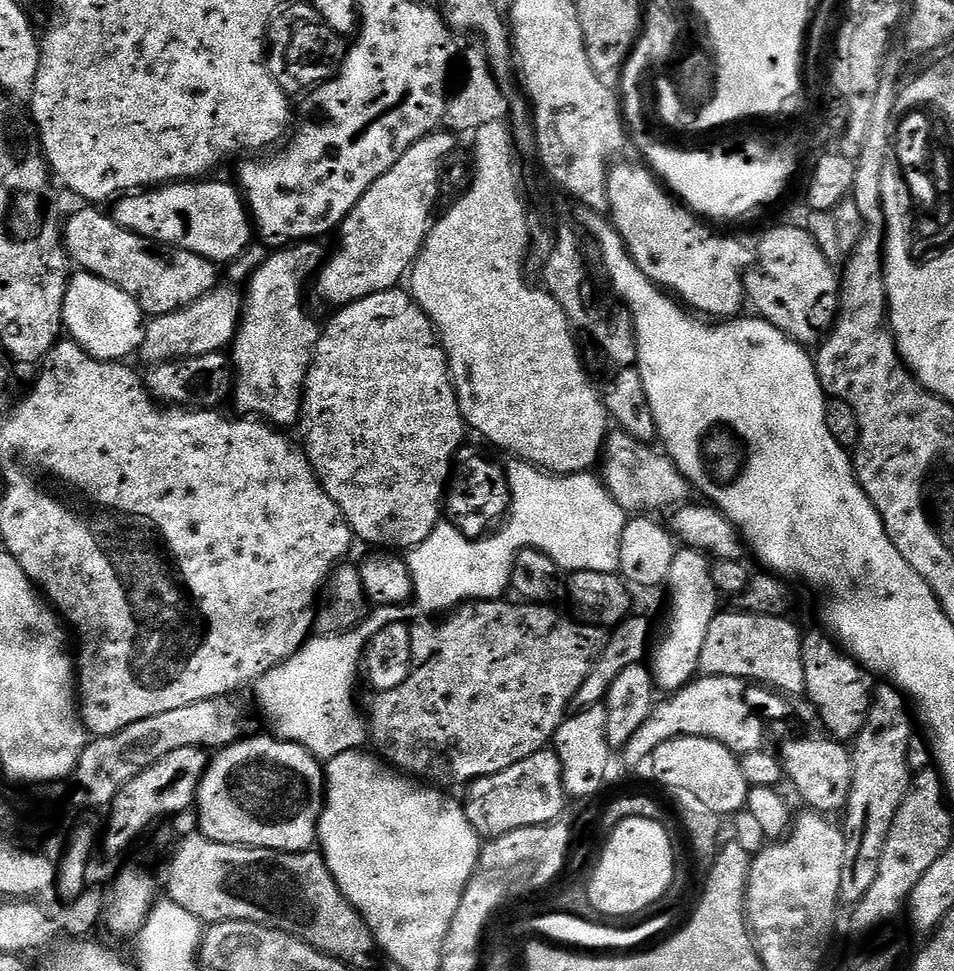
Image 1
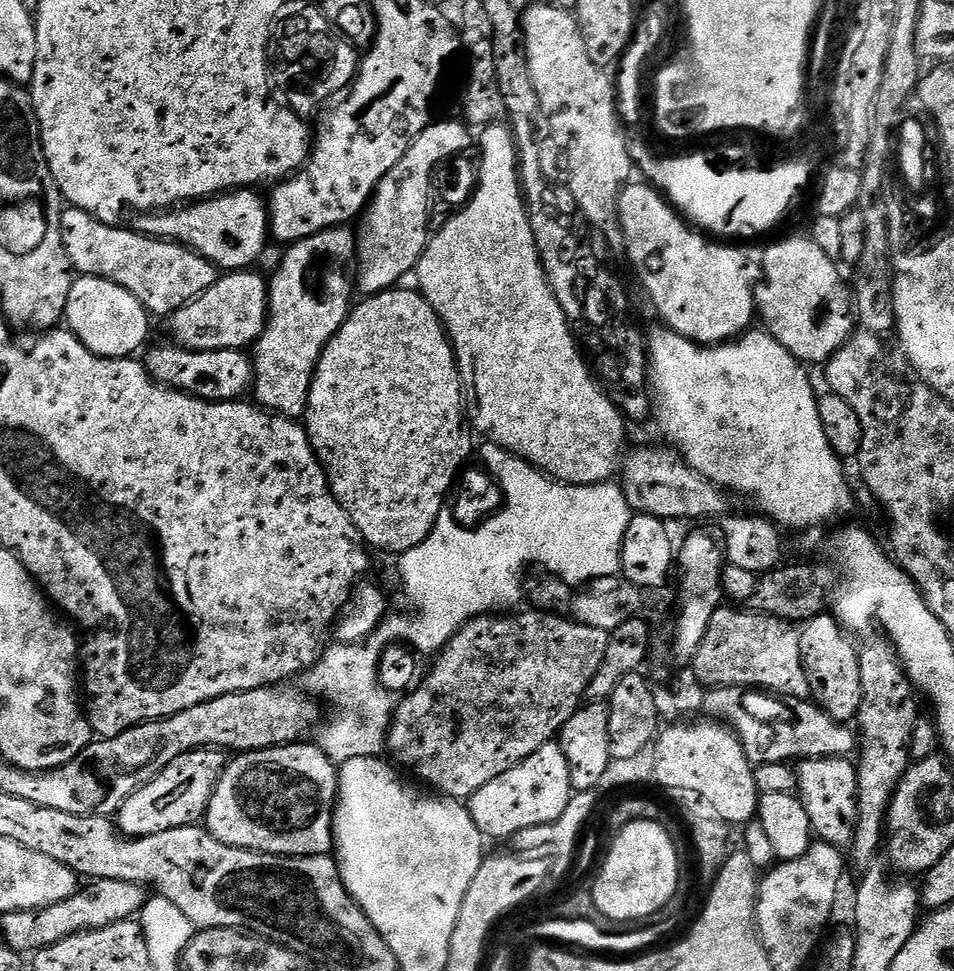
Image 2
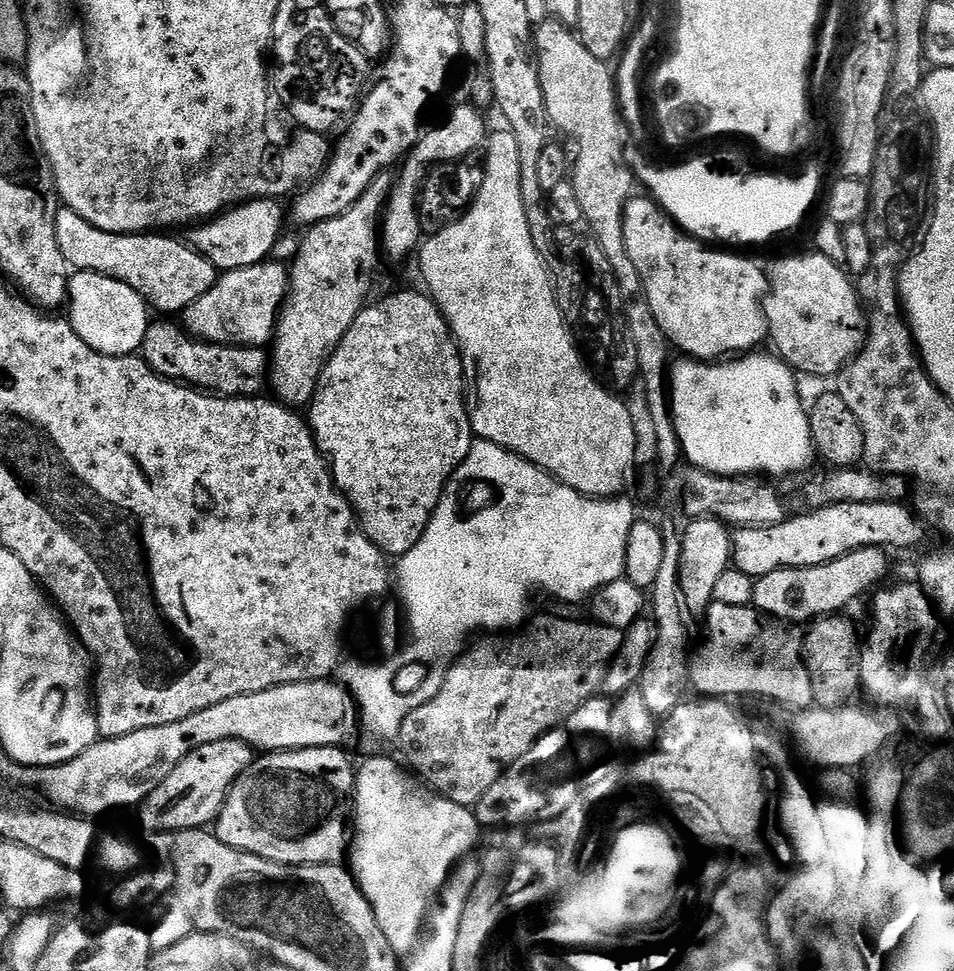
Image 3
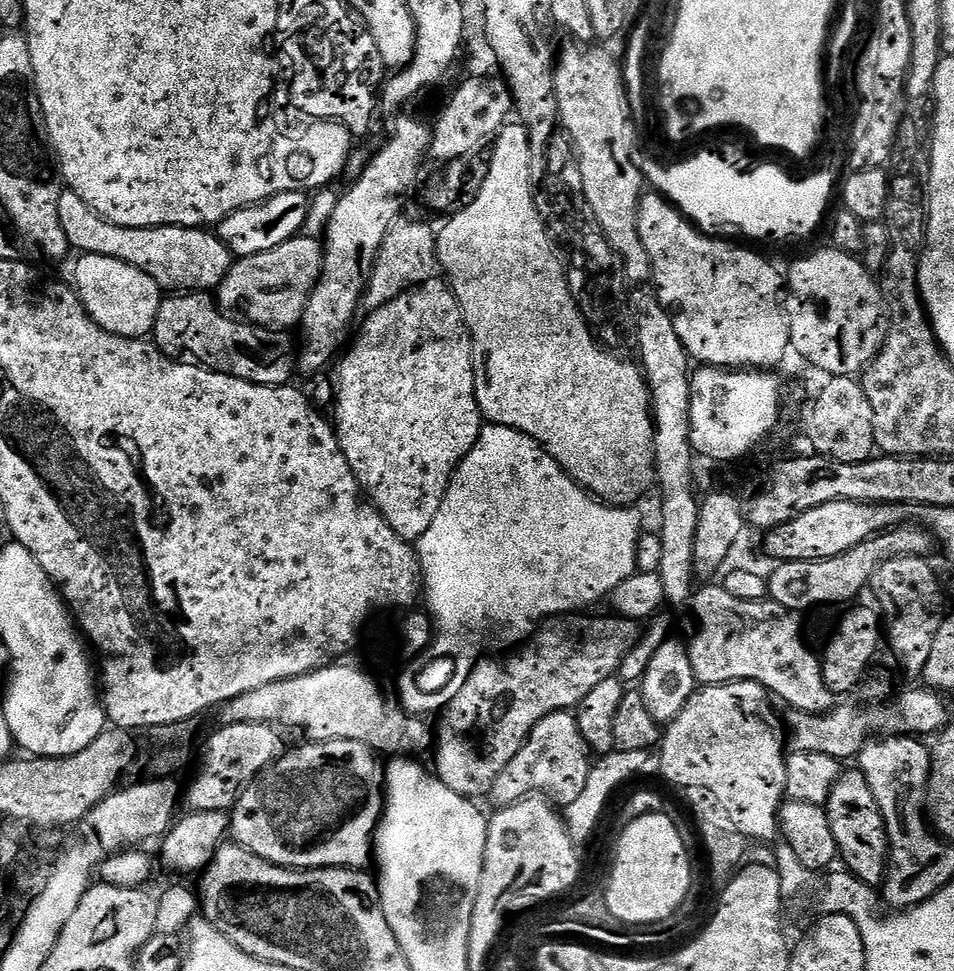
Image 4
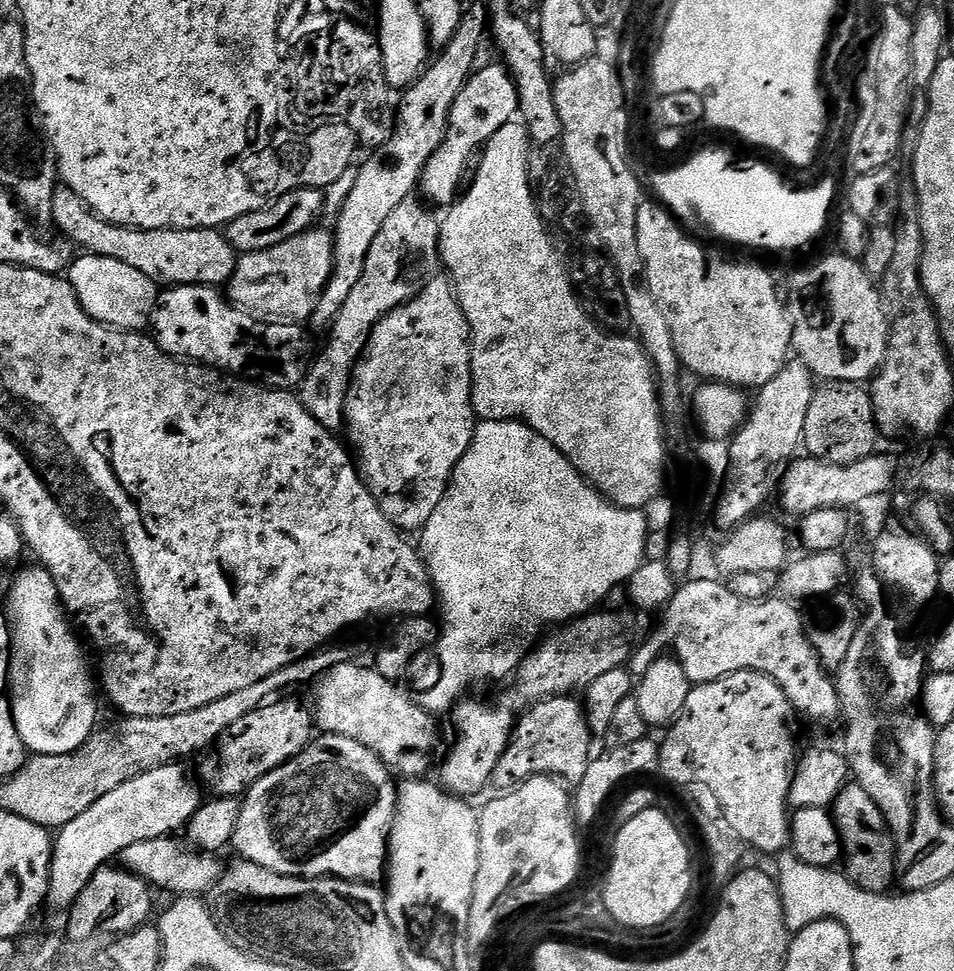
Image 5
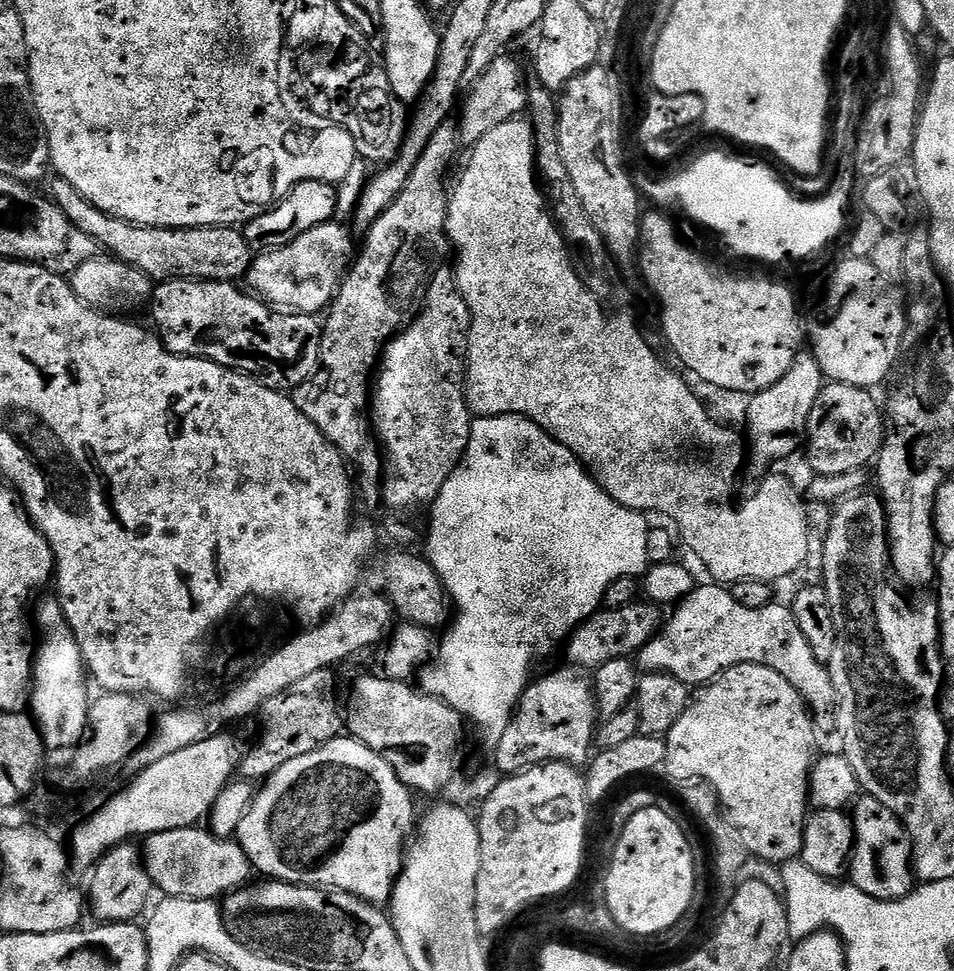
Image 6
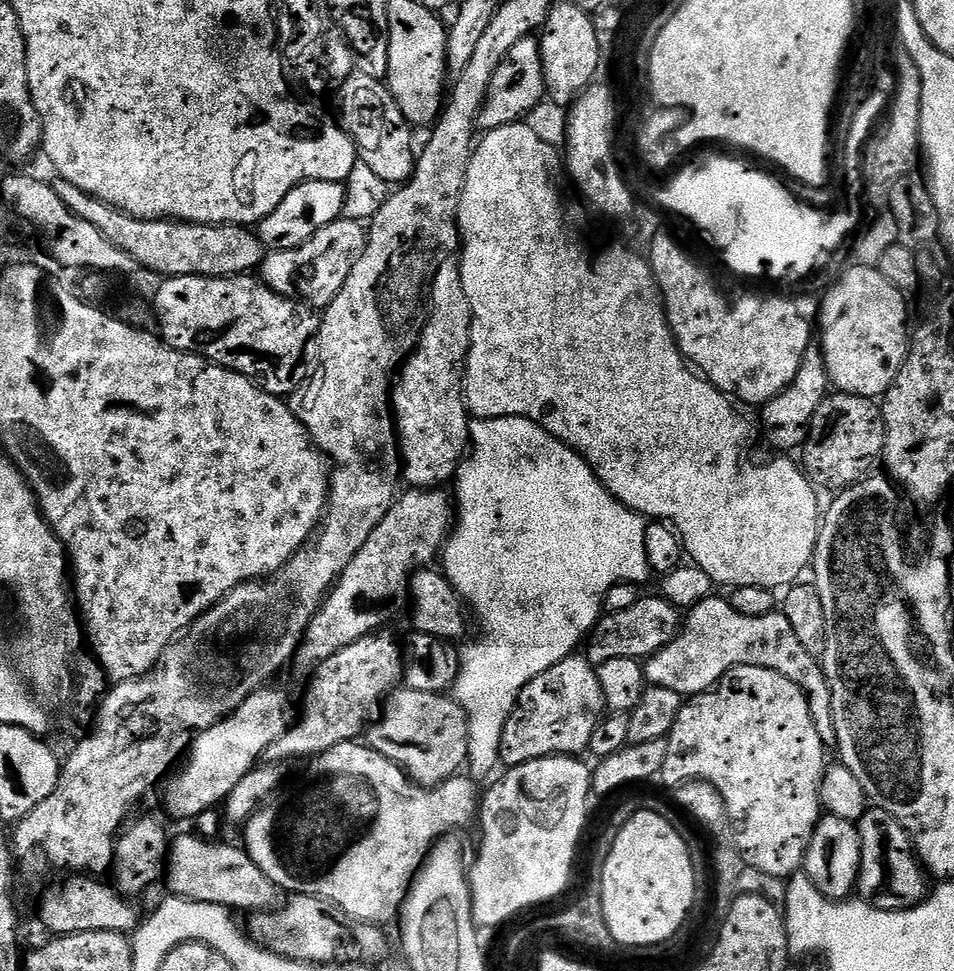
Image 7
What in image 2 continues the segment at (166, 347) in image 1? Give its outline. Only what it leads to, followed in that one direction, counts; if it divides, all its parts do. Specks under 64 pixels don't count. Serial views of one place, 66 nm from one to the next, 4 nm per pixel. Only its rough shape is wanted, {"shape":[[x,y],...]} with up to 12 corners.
{"shape":[[221,275],[172,313],[192,352],[244,350],[268,318],[268,280]]}

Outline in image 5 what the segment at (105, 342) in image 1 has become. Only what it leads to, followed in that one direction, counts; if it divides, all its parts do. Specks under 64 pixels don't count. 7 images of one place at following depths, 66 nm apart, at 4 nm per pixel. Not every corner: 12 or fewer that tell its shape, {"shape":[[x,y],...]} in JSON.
{"shape":[[105,254],[66,279],[100,324],[144,332],[158,286]]}

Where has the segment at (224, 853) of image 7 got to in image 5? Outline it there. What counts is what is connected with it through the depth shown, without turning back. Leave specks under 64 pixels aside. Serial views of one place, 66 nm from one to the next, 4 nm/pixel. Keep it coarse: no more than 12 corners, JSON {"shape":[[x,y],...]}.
{"shape":[[171,837],[134,843],[125,871],[182,898],[202,896],[222,864]]}

